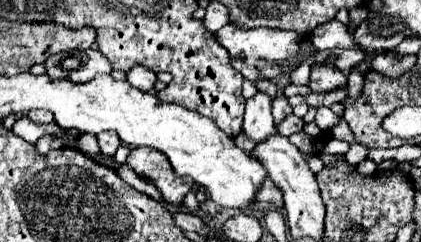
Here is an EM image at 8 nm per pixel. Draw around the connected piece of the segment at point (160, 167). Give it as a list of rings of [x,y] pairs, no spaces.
[[[132,149],[126,161],[140,177],[156,185],[162,199],[170,205],[182,205],[186,193],[192,189],[192,181],[176,177],[164,155],[156,149]]]

